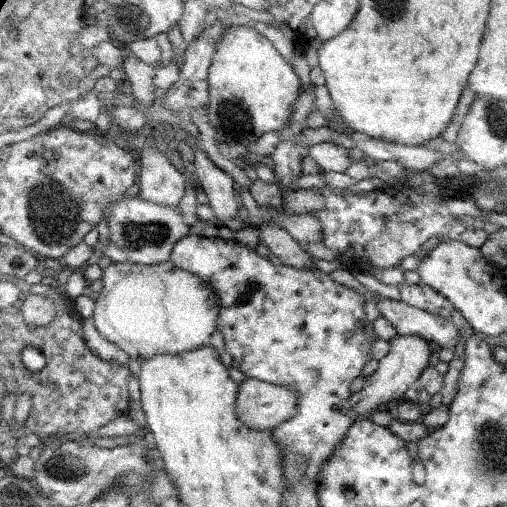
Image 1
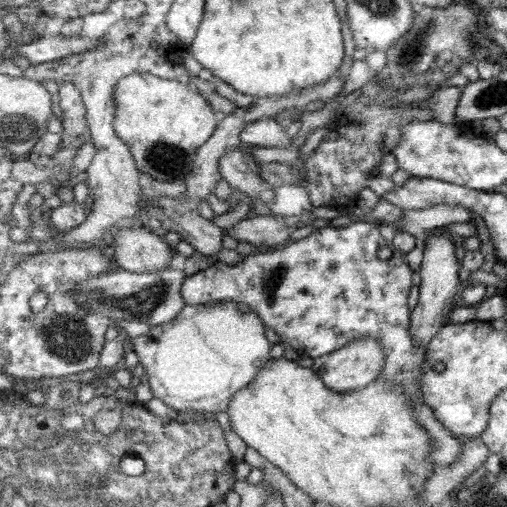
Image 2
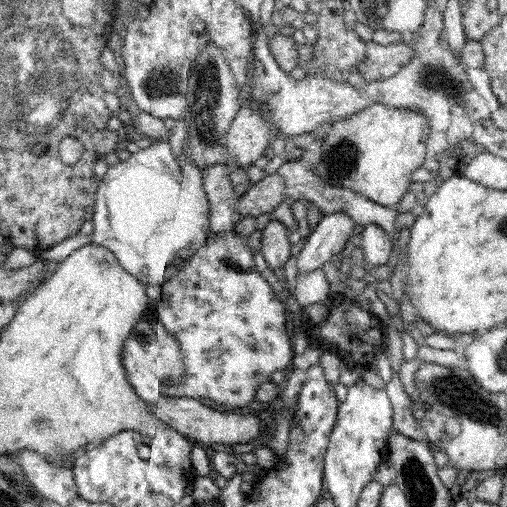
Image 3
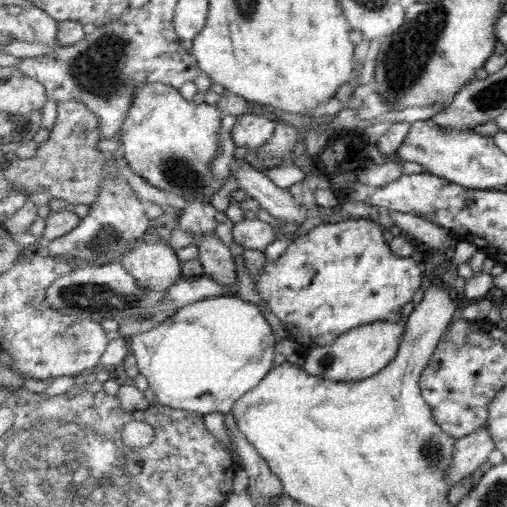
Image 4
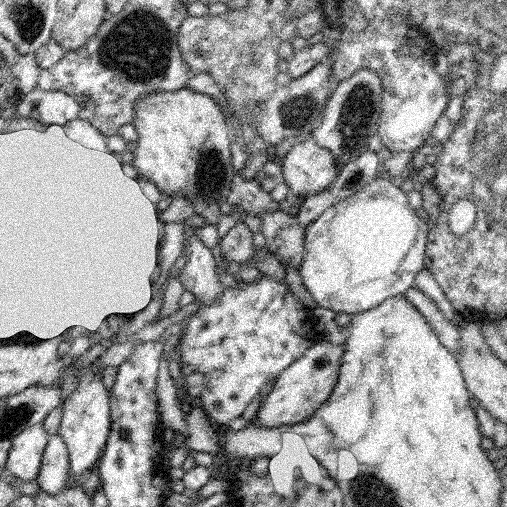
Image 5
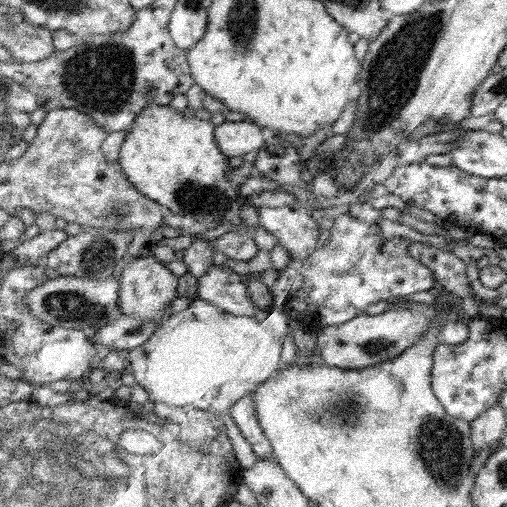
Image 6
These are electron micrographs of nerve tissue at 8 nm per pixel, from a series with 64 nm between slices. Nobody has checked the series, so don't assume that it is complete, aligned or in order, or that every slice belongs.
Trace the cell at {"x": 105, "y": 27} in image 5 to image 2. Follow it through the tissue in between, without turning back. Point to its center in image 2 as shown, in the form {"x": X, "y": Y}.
{"x": 149, "y": 46}

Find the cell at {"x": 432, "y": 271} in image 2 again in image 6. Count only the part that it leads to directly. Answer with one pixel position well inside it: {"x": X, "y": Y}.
{"x": 374, "y": 448}

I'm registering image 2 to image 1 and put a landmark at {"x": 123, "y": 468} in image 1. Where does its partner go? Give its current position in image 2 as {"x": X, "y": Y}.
{"x": 268, "y": 504}

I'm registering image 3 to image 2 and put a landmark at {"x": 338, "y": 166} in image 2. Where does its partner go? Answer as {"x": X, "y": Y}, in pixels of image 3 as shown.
{"x": 344, "y": 325}

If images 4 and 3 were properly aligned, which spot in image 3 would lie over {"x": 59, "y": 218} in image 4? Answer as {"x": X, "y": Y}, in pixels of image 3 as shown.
{"x": 285, "y": 48}

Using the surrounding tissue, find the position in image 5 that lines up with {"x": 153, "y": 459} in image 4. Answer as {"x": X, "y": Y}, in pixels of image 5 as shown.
{"x": 481, "y": 237}

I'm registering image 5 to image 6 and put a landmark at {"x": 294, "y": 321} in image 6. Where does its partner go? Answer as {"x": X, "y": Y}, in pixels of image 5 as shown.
{"x": 310, "y": 313}

